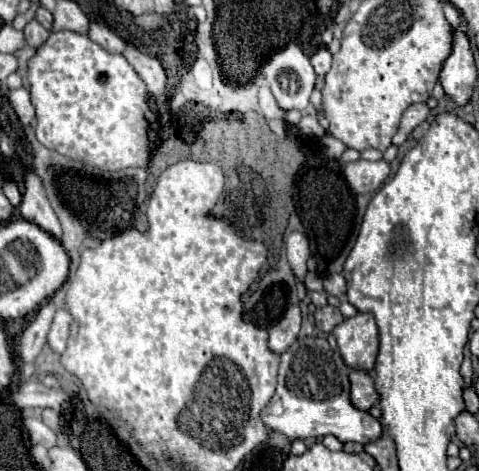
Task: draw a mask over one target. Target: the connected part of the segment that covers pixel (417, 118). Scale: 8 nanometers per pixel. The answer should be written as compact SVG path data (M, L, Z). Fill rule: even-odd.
M412 104L412 106L404 112L404 116L402 116L400 128L398 128L396 136L392 138L392 144L400 146L400 144L408 138L408 134L410 134L418 124L422 124L422 122L428 118L428 114L430 114L430 108L428 108L426 104Z

